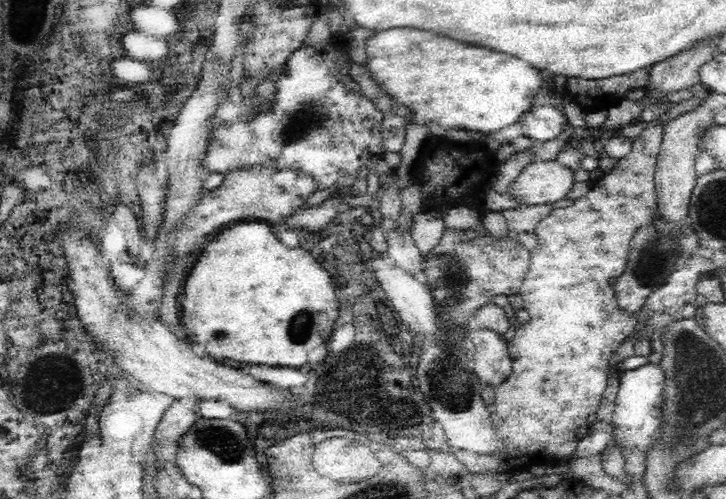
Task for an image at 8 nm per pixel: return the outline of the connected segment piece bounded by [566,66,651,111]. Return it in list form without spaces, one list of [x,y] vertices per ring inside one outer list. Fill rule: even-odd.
[[[651,66],[636,69],[628,74],[588,80],[580,77],[567,77],[566,96],[580,107],[588,110],[609,109],[624,99],[632,88],[648,89]]]

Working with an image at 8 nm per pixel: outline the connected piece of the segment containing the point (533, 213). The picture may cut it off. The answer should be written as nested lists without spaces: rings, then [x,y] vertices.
[[[558,202],[539,204],[536,206],[518,205],[513,209],[501,211],[508,224],[508,237],[516,238],[519,232],[533,232],[533,228],[546,218]]]

